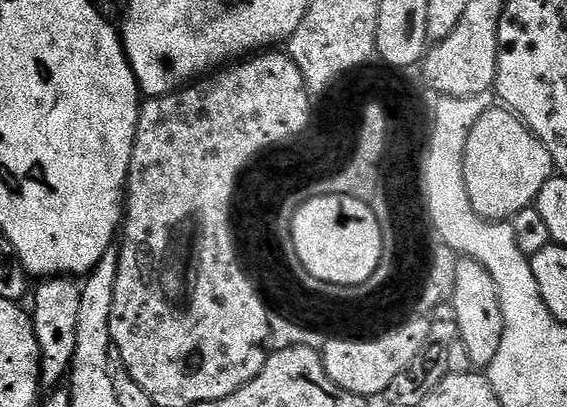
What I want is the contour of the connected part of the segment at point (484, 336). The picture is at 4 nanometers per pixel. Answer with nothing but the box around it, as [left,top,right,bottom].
[449,256,503,368]

